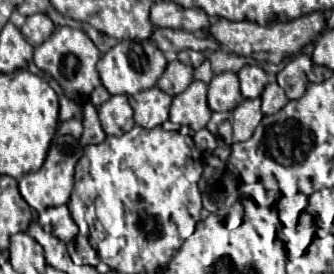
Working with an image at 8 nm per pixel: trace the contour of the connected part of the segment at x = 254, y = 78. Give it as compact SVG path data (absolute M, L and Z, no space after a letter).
M243 66L239 70L241 94L243 98L259 98L267 84L267 74L257 66Z

